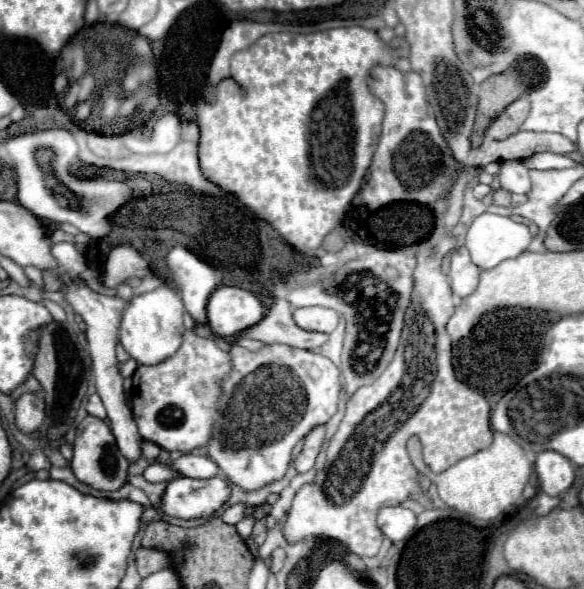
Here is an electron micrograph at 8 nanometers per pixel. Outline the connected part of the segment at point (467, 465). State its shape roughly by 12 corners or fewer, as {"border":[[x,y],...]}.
{"border":[[509,435],[431,475],[451,509],[495,519],[533,463]]}

